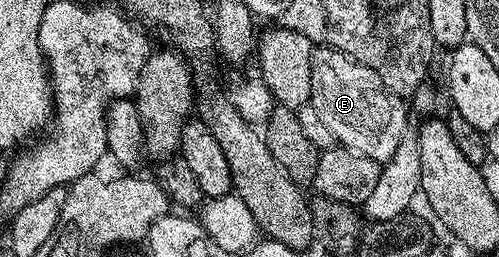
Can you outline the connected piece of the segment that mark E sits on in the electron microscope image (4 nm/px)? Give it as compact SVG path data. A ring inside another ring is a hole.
M319 47L311 55L311 99L309 104L333 131L336 142L365 159L380 163L391 161L407 129L408 106L404 98L395 97L369 67L339 49Z

